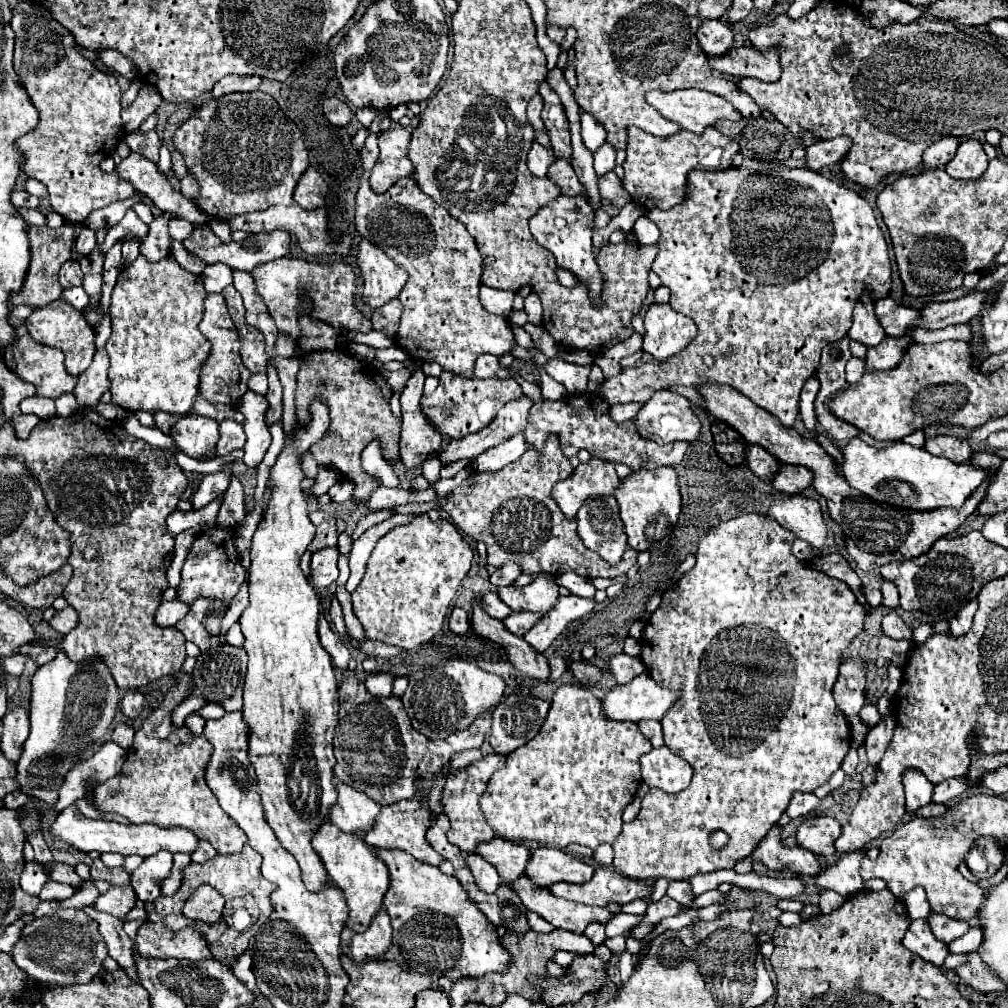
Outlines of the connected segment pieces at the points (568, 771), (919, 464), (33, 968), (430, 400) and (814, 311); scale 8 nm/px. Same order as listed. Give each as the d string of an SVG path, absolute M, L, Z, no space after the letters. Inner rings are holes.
M560 686L554 692L550 712L538 736L508 752L504 768L490 778L490 786L480 798L482 812L498 836L512 842L530 840L550 848L566 848L576 842L592 850L602 842L612 844L622 830L622 810L642 784L638 760L650 750L652 744L642 736L636 722L606 720L602 716L602 702L588 688Z
M852 438L848 446L842 450L844 464L842 474L848 484L862 494L870 496L876 502L890 502L896 508L906 510L936 510L936 508L960 508L966 498L986 480L990 474L986 468L978 468L970 462L956 464L952 460L944 460L938 456L928 454L922 448L914 448L904 442L896 442L888 448L872 448L860 438ZM898 482L906 482L910 486L910 496L900 496L896 492Z
M82 912L82 916L42 916L24 924L18 944L12 948L16 966L32 980L46 986L88 984L102 968L108 948L98 932L98 922Z
M442 372L436 394L424 396L420 402L420 410L442 436L458 440L486 428L506 402L520 396L522 396L522 388L514 380L498 380L498 378L478 380L478 378L458 376L452 372Z
M744 158L744 162L738 168L728 168L728 170L718 170L718 172L706 172L706 170L692 170L688 178L688 192L690 196L686 198L684 204L678 204L670 210L658 210L652 208L648 210L648 218L660 228L660 240L658 240L658 256L652 264L652 270L660 276L662 284L670 288L670 306L676 312L682 312L690 316L696 326L698 326L698 336L676 356L672 356L666 362L658 362L658 366L634 366L634 368L624 368L618 376L610 378L604 382L600 394L606 398L610 404L624 404L624 402L640 402L646 404L654 392L666 390L672 384L684 384L684 386L698 386L698 384L730 384L744 396L748 396L756 406L764 408L766 412L774 414L782 426L790 428L798 416L798 402L800 402L800 390L804 382L814 376L818 364L820 364L820 352L826 344L836 342L844 338L850 330L852 324L852 308L860 300L864 288L870 290L872 300L886 298L890 292L890 258L888 258L888 246L884 240L884 234L874 218L872 208L868 202L858 196L856 192L838 186L830 182L828 178L820 176L818 172L806 170L806 168L780 168L776 164L766 164L758 160Z

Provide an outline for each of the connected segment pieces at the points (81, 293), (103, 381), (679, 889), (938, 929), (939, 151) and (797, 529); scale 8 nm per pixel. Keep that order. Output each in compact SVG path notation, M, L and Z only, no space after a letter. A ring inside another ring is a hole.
M78 286L78 288L68 288L68 290L62 292L60 300L68 300L68 304L76 306L78 310L84 310L86 304L88 304L88 294L86 294L82 286Z
M98 348L90 368L82 372L82 376L78 376L78 384L74 388L74 396L82 408L96 408L100 396L110 388L108 368L110 368L110 358L106 356L104 348Z
M670 882L670 888L668 888L668 896L674 898L676 902L680 902L680 906L692 906L694 902L694 894L692 894L692 888L688 882Z
M932 914L928 918L928 924L934 932L934 936L946 944L950 944L952 940L960 938L962 934L968 932L970 924L968 922L960 922L960 920L952 920L948 916L942 916L942 914Z
M950 136L950 138L944 138L944 140L928 146L922 156L922 168L942 168L946 162L952 160L958 144L960 144L960 140Z
M792 496L788 500L776 500L768 512L780 526L794 532L796 538L804 540L812 548L812 556L822 556L826 546L828 528L822 518L820 504L804 496Z

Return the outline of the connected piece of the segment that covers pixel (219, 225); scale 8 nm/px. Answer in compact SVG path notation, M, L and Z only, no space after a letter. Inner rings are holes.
M212 218L212 220L208 222L208 226L210 226L212 232L214 232L216 236L220 236L222 240L230 240L230 230L228 230L228 224L226 224L226 222Z

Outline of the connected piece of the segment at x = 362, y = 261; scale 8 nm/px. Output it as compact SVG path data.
M368 240L358 244L358 268L364 280L362 298L372 308L398 298L408 280L408 272L394 264L378 246Z

